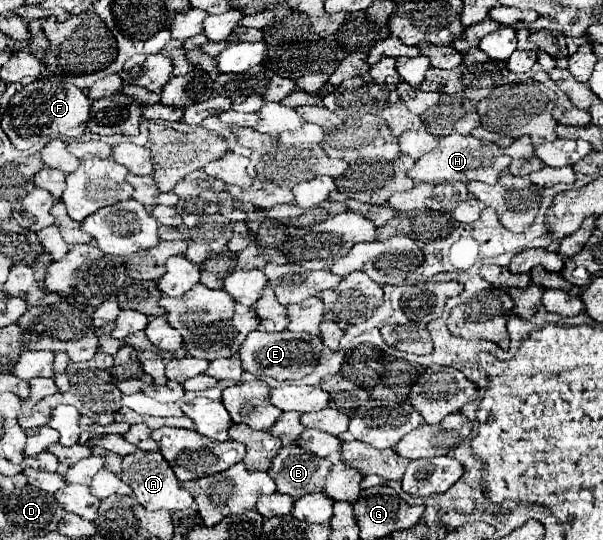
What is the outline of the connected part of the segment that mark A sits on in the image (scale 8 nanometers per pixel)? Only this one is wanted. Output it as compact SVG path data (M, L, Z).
M135 450L133 454L123 458L121 466L123 466L123 470L119 472L119 478L127 486L131 486L133 496L137 498L137 502L141 502L141 506L145 506L145 510L177 512L177 510L185 510L185 508L189 508L193 504L193 496L179 488L177 476L173 474L173 470L169 468L169 464L165 462L165 458L159 452Z

